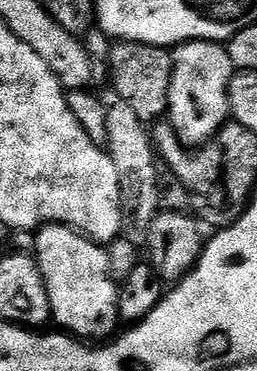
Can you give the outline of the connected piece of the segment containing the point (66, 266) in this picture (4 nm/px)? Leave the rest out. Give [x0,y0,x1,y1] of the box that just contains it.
[34,223,122,339]

